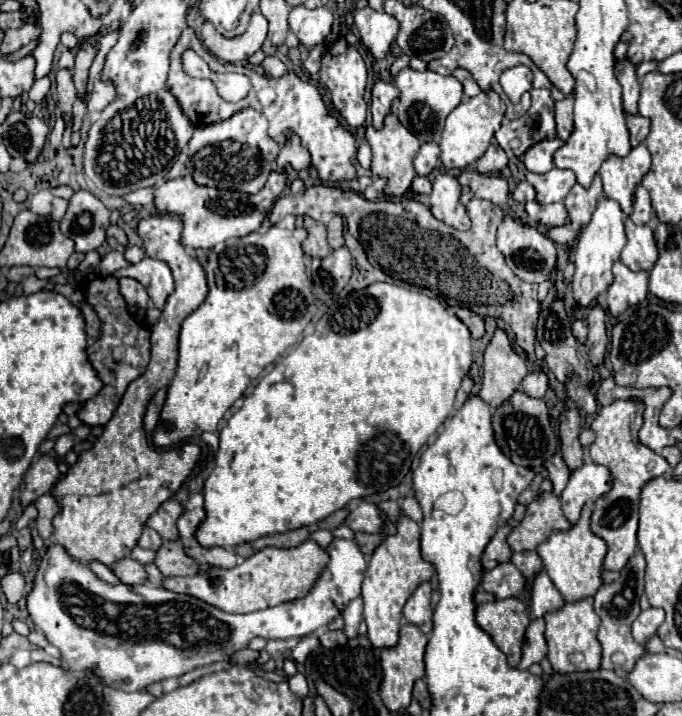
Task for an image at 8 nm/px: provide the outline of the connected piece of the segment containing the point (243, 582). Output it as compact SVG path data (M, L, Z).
M306 540L294 548L264 548L242 564L224 570L224 568L202 568L198 574L188 578L164 578L162 586L166 590L194 596L206 604L212 604L230 614L248 614L254 610L278 606L282 602L290 602L308 594L314 586L316 578L324 570L328 562L328 554L314 542Z

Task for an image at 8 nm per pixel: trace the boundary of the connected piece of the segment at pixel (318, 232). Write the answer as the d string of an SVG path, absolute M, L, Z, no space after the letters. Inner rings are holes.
M300 216L296 226L304 228L308 232L308 238L304 240L302 248L308 256L312 258L322 258L322 256L328 256L332 252L328 240L326 240L326 226L322 222L316 222L312 220L310 216Z

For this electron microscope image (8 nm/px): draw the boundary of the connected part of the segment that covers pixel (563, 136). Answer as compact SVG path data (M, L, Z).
M566 96L562 102L556 102L556 130L558 130L558 138L562 142L566 142L570 138L570 132L574 130L574 98Z

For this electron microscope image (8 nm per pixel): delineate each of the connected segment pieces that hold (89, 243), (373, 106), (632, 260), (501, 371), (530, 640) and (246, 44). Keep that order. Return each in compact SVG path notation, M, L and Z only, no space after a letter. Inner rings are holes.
M78 190L68 200L68 210L60 222L60 232L74 240L76 252L96 250L106 240L110 210L90 192Z
M376 80L372 86L372 102L370 102L370 112L372 112L372 124L374 128L382 128L386 114L390 112L392 100L398 96L398 88L392 82Z
M630 218L624 220L628 244L622 250L622 262L632 270L652 270L658 260L658 246L654 240L654 230L650 226L636 226Z
M496 330L484 350L480 398L490 406L500 406L508 400L528 374L526 362L512 350L504 330Z
M536 618L526 628L526 638L522 646L522 662L518 664L520 670L526 670L530 664L540 662L546 656L546 638L544 638L544 618Z
M252 14L248 30L238 38L224 38L216 32L216 28L210 22L202 24L202 42L208 48L210 54L224 62L246 62L248 56L258 52L266 40L268 22L262 14Z

